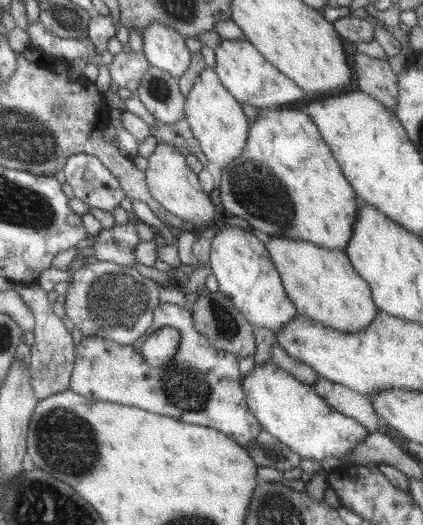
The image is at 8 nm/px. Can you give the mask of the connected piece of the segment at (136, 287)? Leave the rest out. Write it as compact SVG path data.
M95 260L73 274L65 295L65 312L84 336L100 335L122 346L131 345L145 333L153 320L153 310L160 304L159 285L142 276L131 266Z

